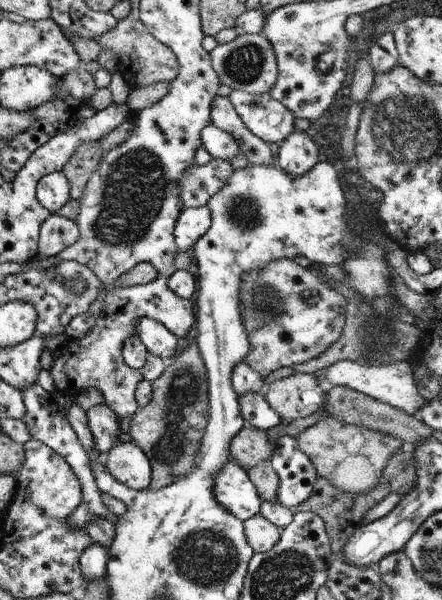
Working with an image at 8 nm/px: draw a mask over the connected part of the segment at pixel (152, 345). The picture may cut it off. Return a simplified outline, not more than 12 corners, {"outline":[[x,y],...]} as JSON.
{"outline":[[143,317],[134,331],[149,353],[173,359],[177,338]]}

